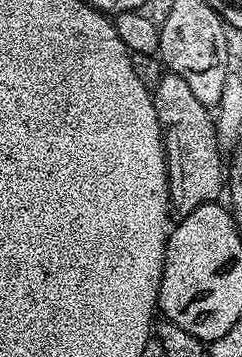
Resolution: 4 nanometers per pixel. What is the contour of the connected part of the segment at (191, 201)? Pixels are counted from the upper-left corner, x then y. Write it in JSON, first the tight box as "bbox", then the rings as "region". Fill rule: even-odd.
{"bbox":[152,73,226,220],"region":[[[166,73],[162,81],[158,81],[158,89],[152,92],[154,109],[158,113],[160,132],[164,134],[164,157],[168,161],[168,205],[173,220],[185,219],[198,205],[217,202],[226,191],[226,163],[222,158],[220,142],[216,136],[216,121],[213,112],[190,90],[190,85],[182,81],[182,77]]]}

